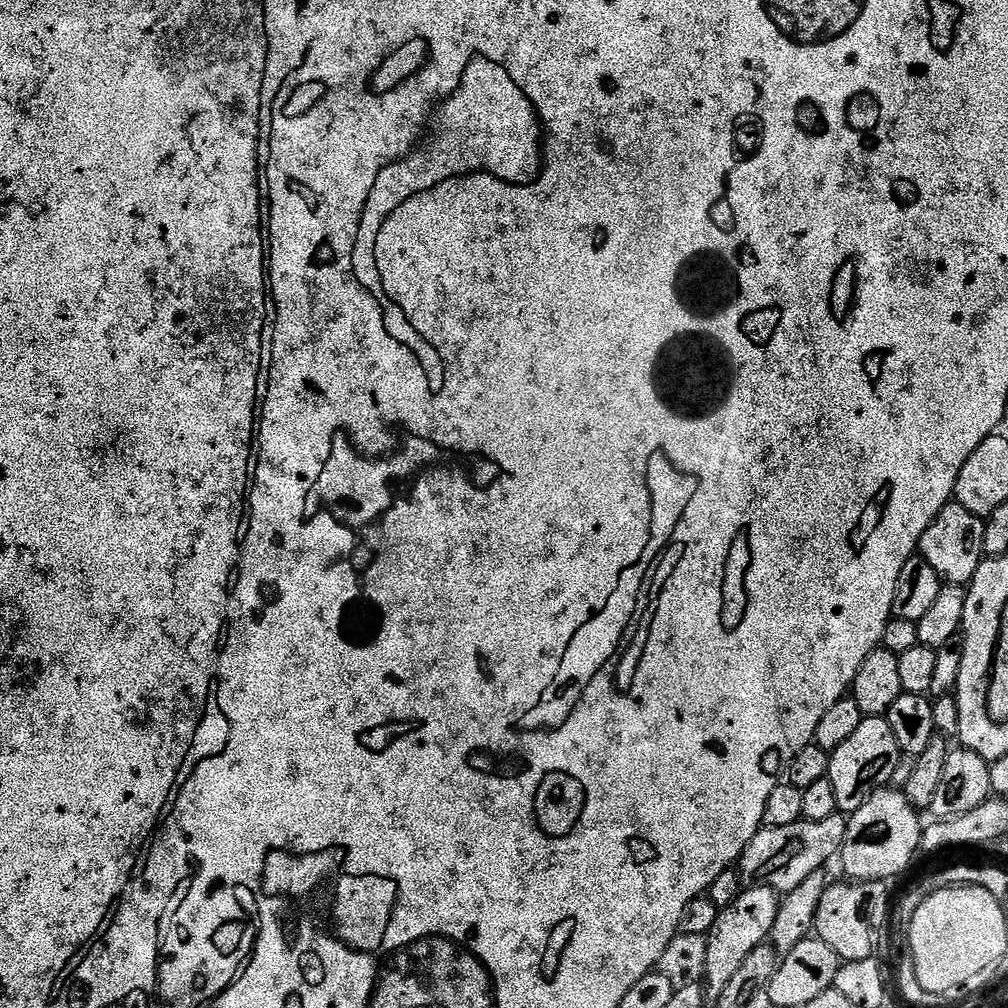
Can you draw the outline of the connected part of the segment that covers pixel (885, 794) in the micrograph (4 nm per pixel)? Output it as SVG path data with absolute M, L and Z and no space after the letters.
M896 786L879 788L856 812L847 817L848 829L844 845L840 847L838 864L844 867L849 881L891 881L891 876L900 876L912 864L916 852L921 851L921 813L906 799Z

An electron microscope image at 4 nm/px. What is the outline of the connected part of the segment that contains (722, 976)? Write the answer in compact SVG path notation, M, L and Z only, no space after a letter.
M764 885L745 887L738 898L730 906L720 909L707 935L706 970L704 971L705 995L709 1001L715 1002L726 988L735 971L742 966L746 955L765 943L773 930L778 916L781 897L772 888Z

